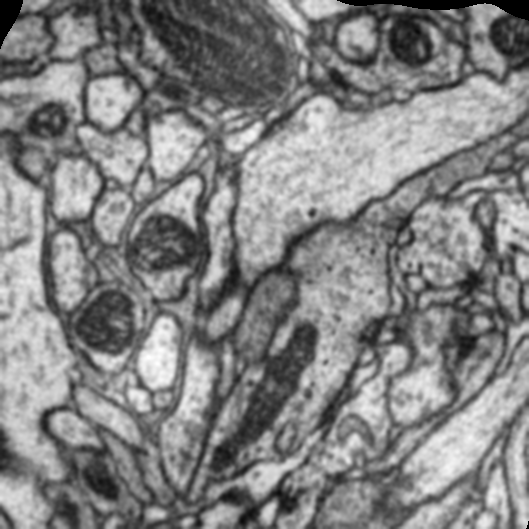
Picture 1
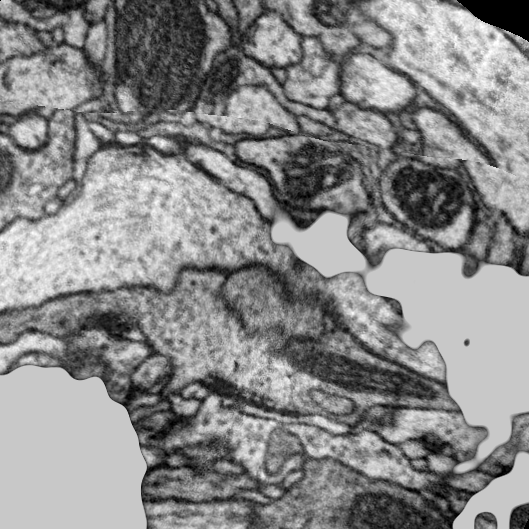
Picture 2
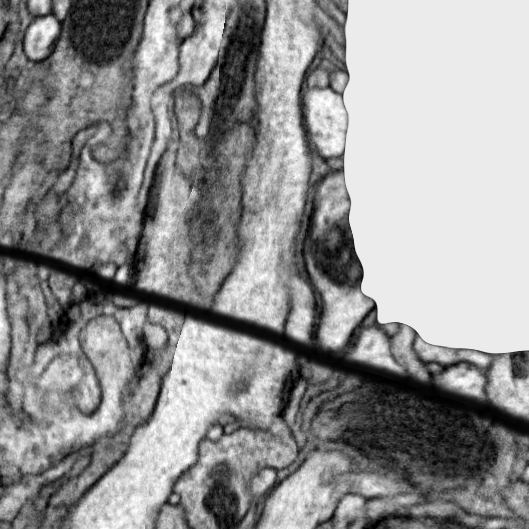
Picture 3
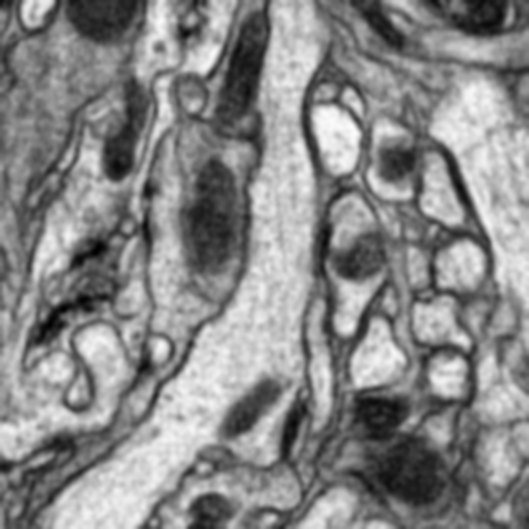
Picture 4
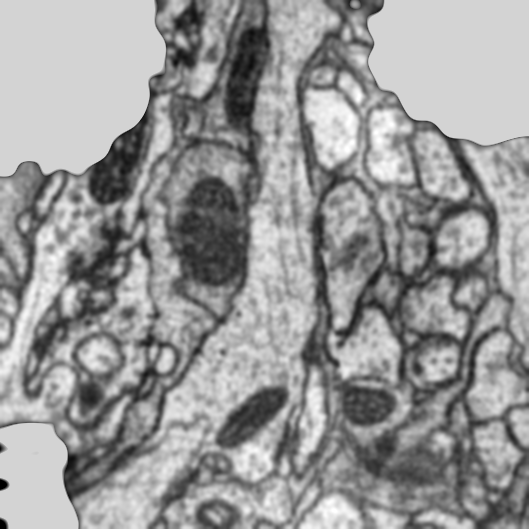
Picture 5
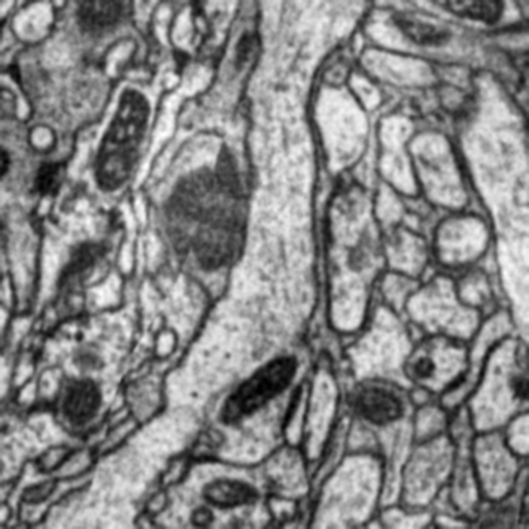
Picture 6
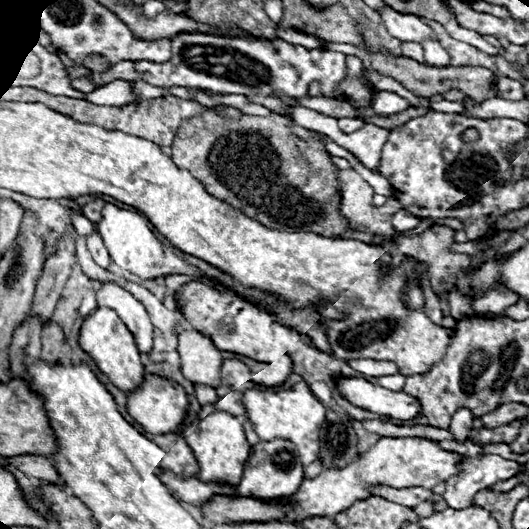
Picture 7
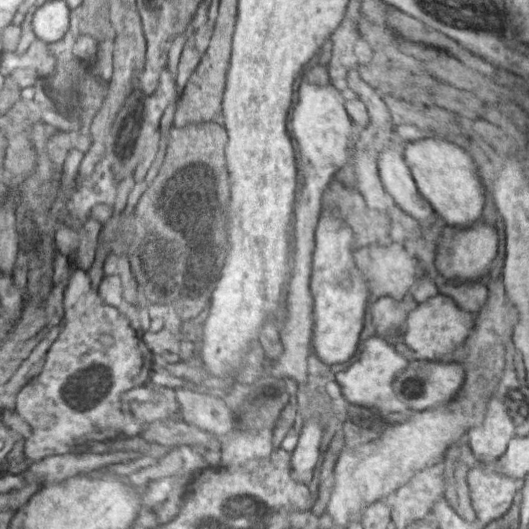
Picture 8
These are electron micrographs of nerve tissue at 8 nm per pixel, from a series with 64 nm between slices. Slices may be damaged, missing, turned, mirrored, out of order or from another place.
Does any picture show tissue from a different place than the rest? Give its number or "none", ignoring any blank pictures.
none

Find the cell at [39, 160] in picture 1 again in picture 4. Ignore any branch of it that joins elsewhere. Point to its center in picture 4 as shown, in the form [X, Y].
[504, 323]

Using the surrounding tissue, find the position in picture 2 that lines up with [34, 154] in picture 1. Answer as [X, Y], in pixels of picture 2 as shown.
[376, 30]

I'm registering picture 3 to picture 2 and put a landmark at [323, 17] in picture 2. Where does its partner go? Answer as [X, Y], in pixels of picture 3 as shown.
[516, 362]

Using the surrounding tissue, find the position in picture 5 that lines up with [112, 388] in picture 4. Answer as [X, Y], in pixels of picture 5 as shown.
[116, 399]

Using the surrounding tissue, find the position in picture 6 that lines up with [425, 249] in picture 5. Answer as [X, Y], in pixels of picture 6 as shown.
[429, 254]

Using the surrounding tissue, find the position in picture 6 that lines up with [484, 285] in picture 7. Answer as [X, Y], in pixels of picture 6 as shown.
[156, 455]

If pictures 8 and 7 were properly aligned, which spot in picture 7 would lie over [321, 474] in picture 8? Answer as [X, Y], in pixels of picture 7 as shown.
[411, 430]

